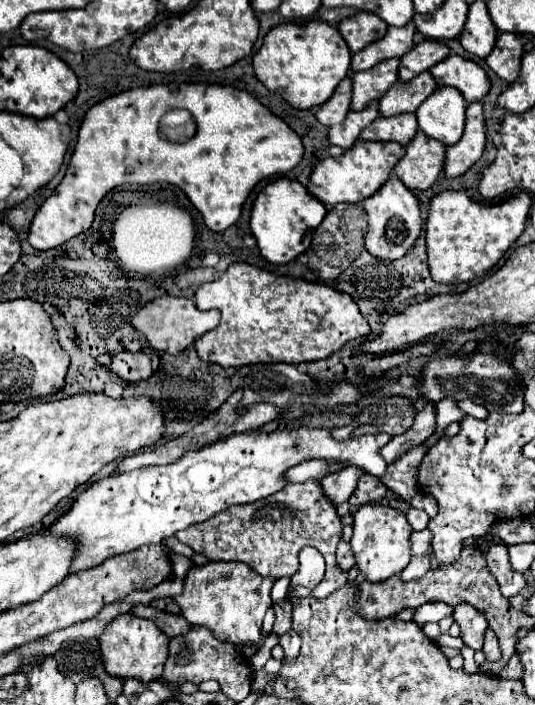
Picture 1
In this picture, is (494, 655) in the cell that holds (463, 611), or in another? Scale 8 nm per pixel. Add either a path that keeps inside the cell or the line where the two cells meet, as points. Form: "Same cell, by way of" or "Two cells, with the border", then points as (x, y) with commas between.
Two cells, with the border (482, 649), (484, 645), (485, 631), (488, 628)

